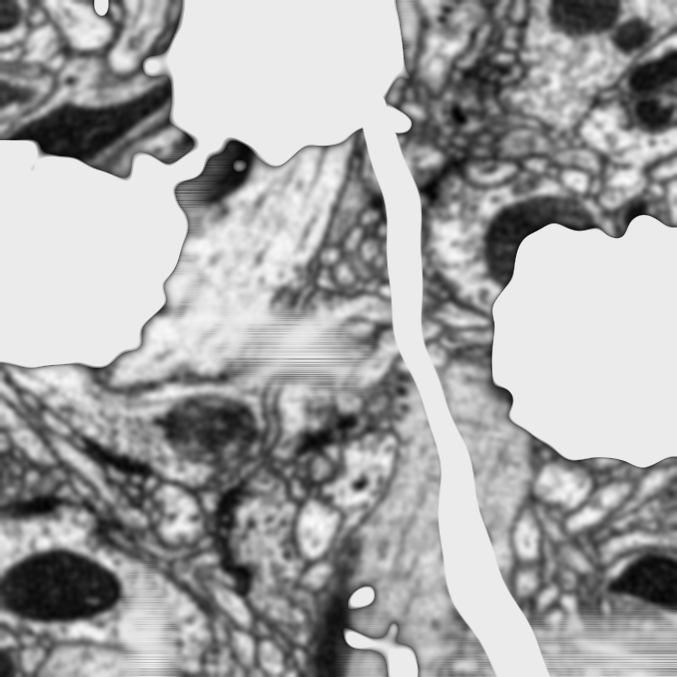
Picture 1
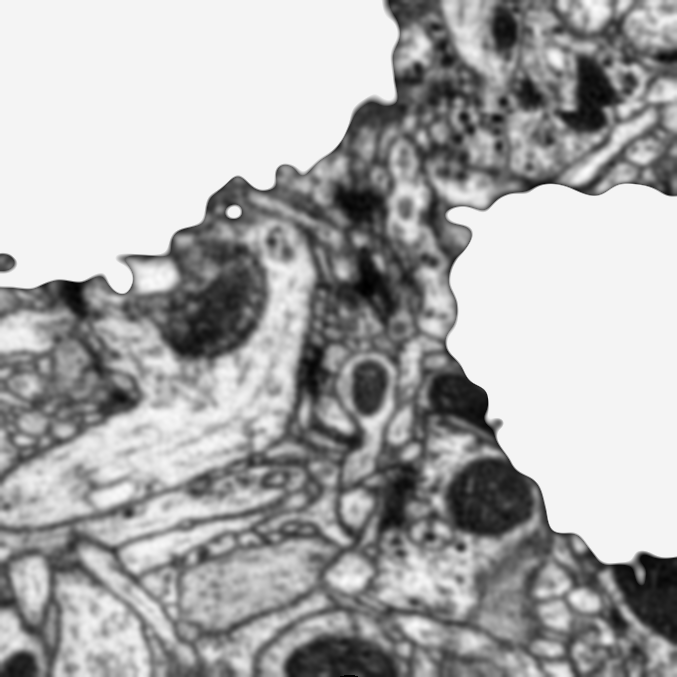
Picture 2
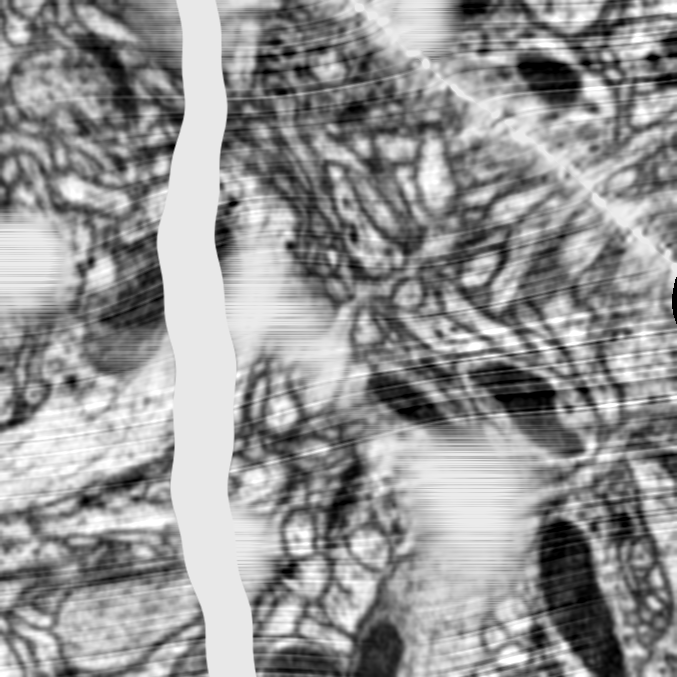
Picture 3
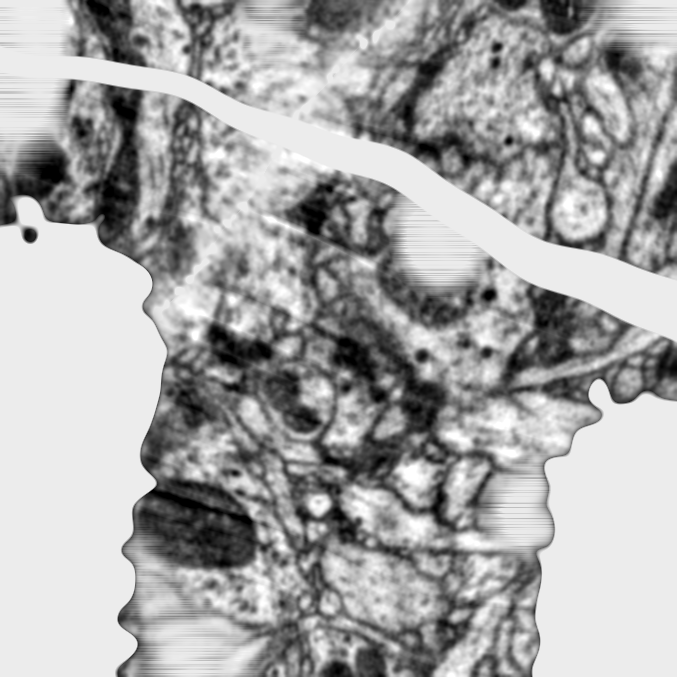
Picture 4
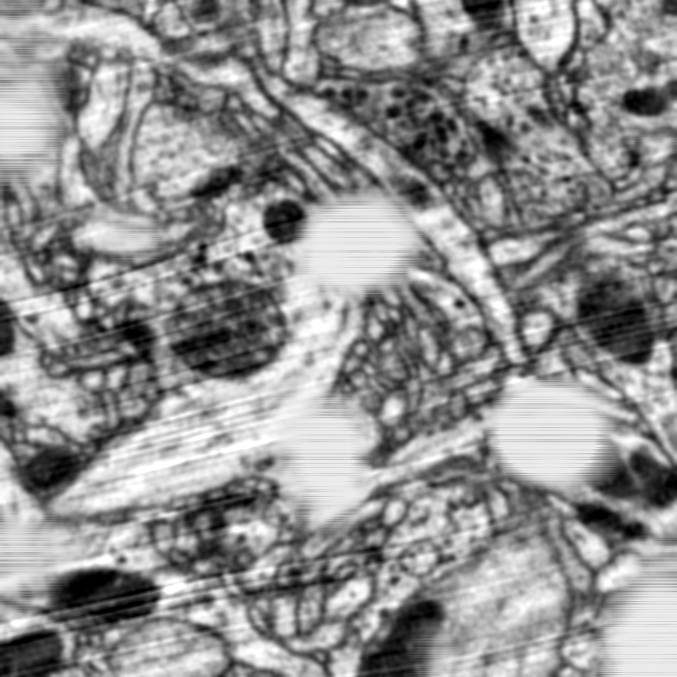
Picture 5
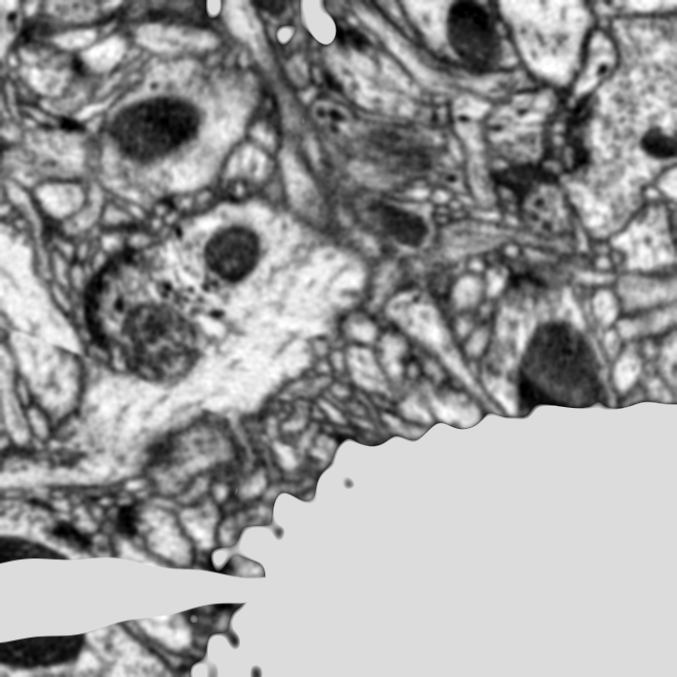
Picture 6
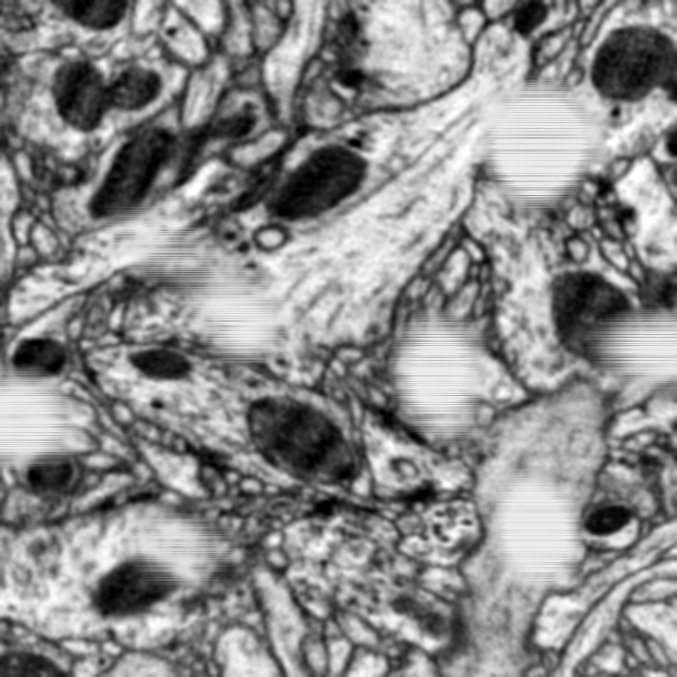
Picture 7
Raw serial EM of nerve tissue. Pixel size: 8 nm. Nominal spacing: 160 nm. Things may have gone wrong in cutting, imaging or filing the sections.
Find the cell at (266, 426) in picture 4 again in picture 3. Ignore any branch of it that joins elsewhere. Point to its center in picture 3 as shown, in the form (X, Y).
(366, 332)

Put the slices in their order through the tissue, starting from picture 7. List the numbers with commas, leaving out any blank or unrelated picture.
7, 1, 6, 5, 3, 2, 4

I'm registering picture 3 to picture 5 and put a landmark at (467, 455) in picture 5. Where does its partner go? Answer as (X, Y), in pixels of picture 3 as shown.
(414, 399)

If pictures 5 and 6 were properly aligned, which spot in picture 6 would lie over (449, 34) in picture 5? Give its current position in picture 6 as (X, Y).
(441, 90)

